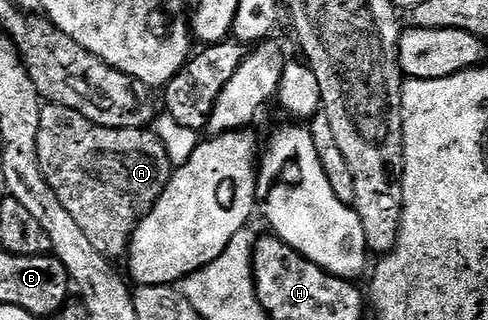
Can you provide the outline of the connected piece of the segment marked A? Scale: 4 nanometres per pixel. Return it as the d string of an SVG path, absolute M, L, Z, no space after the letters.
M49 104L42 108L36 152L40 156L40 172L44 172L44 180L48 180L52 192L60 196L60 204L68 208L72 220L80 224L80 229L88 240L92 240L96 252L111 260L118 260L121 254L123 257L129 251L130 238L138 221L164 192L172 173L168 152L153 129L104 128L70 108Z

